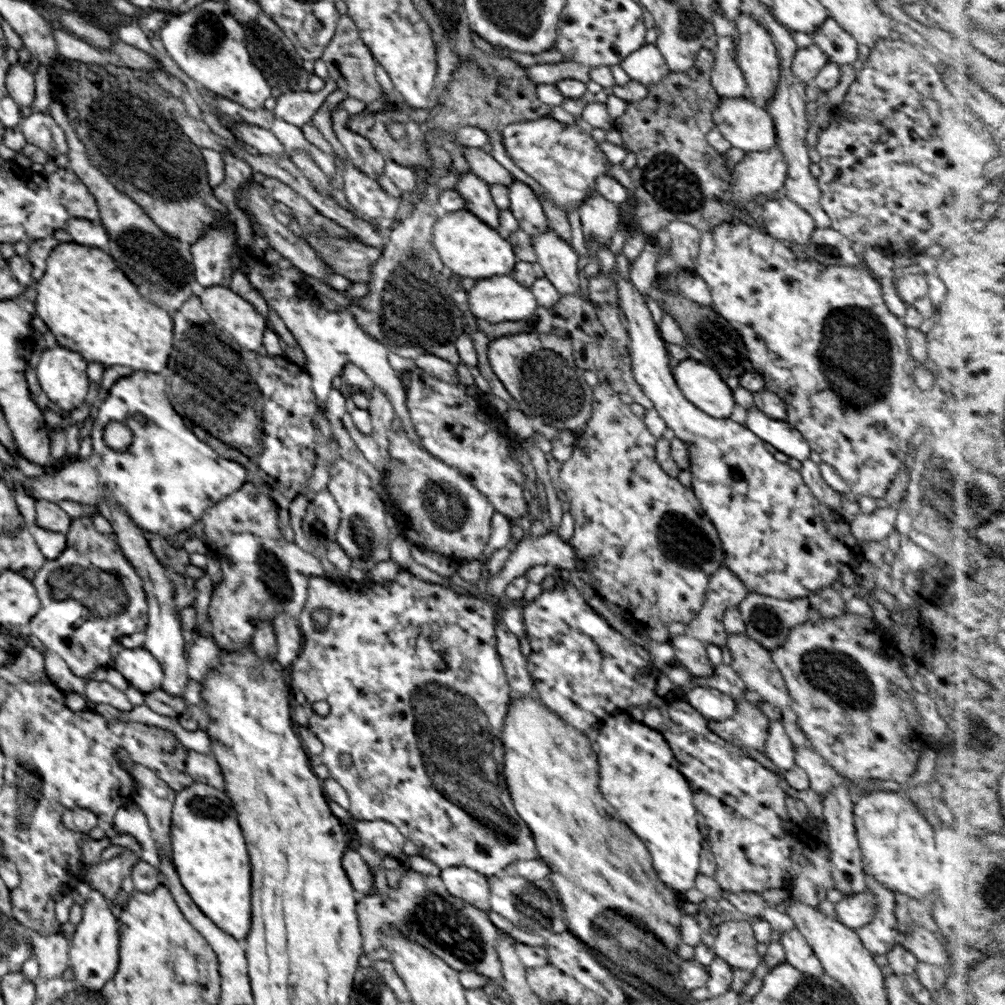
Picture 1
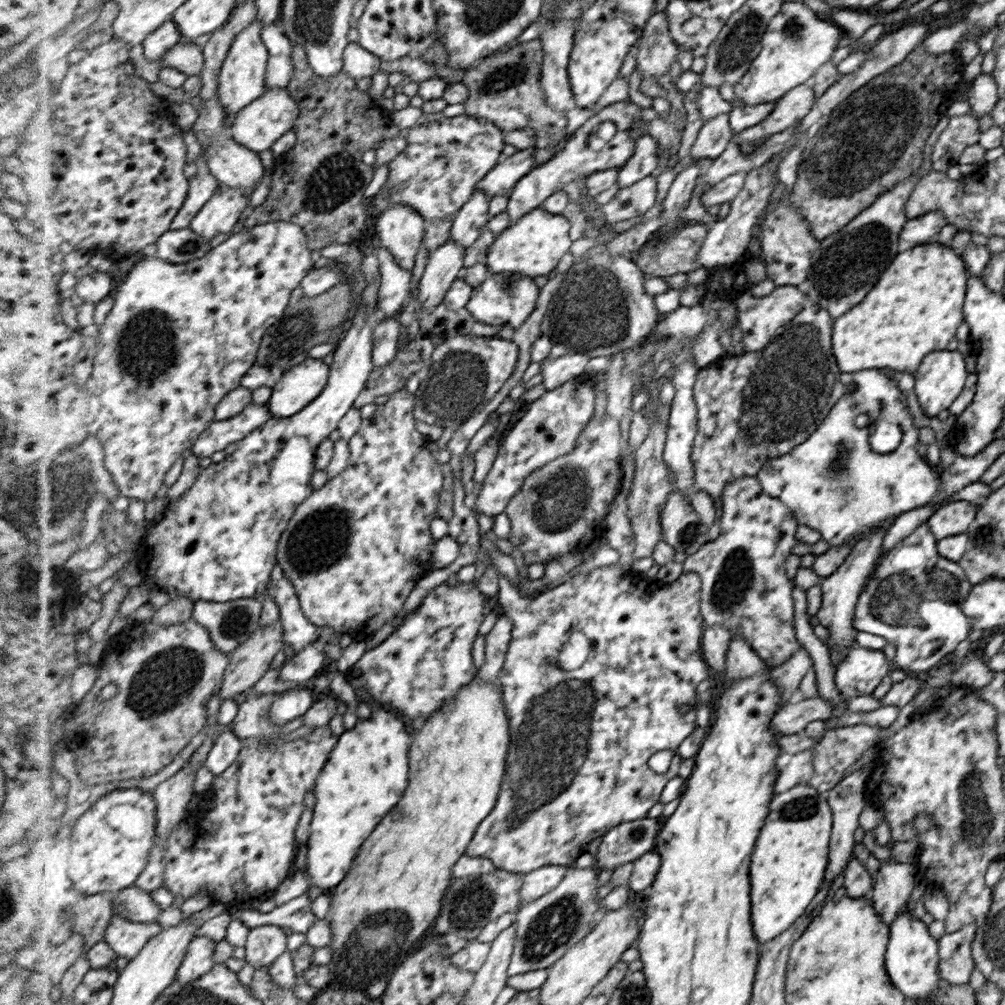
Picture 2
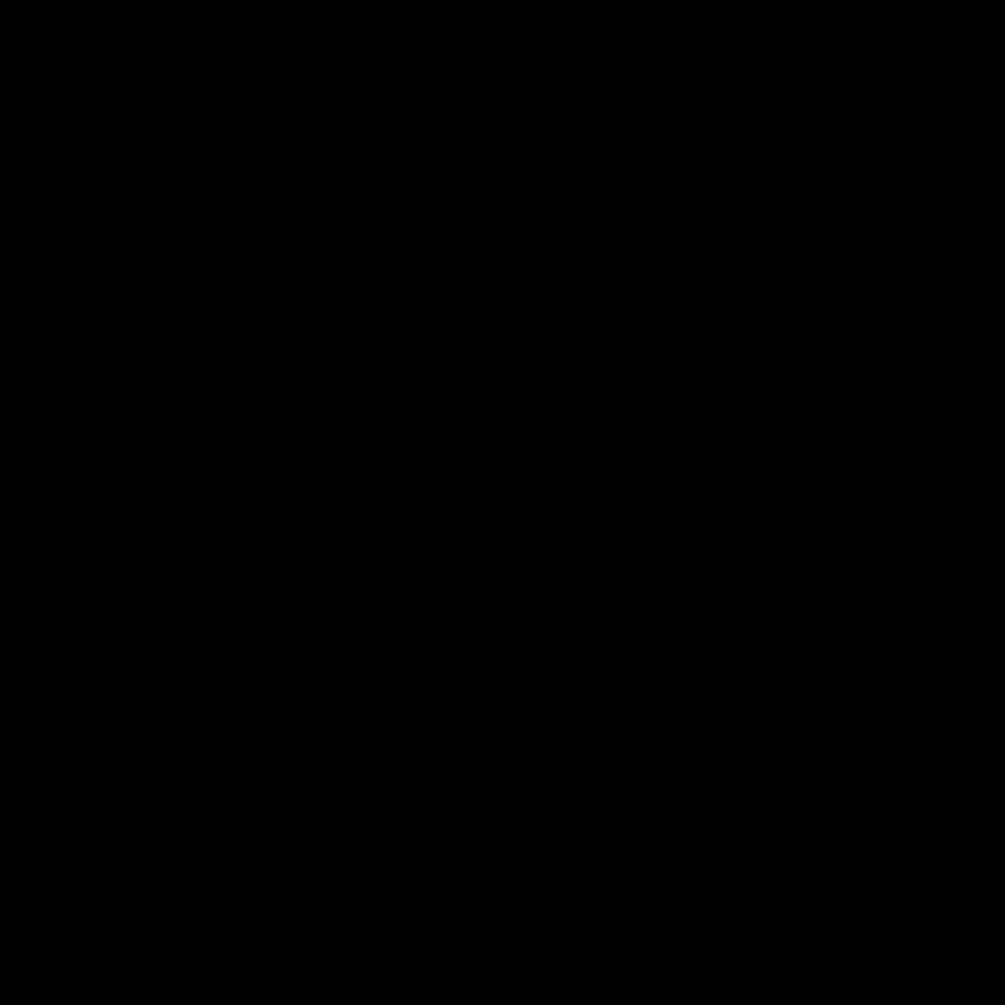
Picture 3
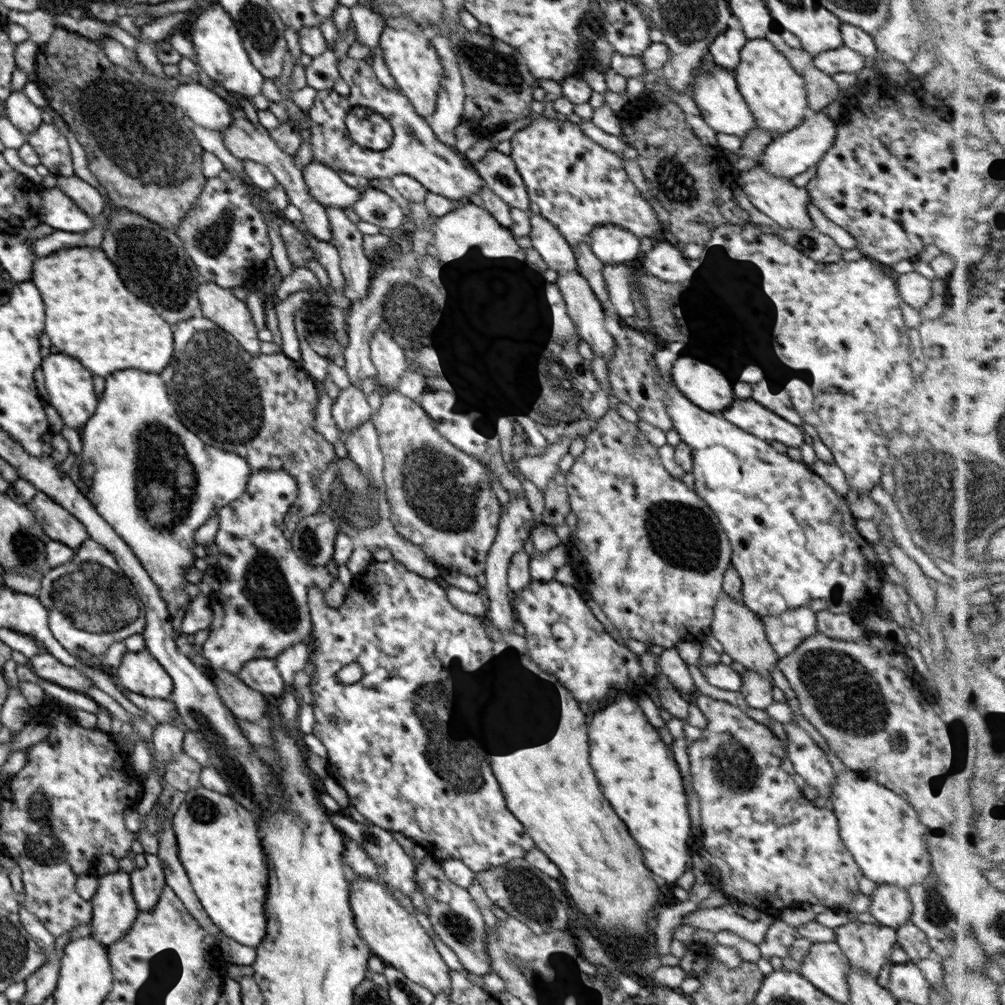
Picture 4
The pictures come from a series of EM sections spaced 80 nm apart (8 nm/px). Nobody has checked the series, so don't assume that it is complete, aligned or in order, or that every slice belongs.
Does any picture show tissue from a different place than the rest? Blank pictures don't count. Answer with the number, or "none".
none

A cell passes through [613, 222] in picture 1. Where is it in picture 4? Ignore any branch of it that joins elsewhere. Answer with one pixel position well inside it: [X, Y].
[612, 245]

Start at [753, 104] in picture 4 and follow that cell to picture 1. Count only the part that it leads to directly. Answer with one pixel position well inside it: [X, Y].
[757, 55]

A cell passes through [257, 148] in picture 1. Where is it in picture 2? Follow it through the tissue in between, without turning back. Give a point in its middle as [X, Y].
[788, 110]

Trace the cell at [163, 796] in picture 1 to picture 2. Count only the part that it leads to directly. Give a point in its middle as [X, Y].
[846, 801]

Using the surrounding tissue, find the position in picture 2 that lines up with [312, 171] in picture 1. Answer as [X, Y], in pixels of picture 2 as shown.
[692, 171]

